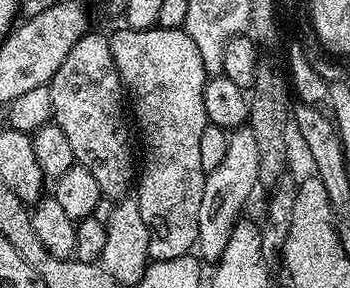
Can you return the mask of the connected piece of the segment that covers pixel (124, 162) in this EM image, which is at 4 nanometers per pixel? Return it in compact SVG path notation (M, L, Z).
M94 32L83 34L81 40L69 48L69 56L65 56L61 68L57 68L49 89L53 100L53 120L69 139L76 163L93 172L97 184L101 184L103 197L116 200L128 197L127 185L133 182L131 154L127 151L131 138L123 119L125 91L111 58L110 41Z

